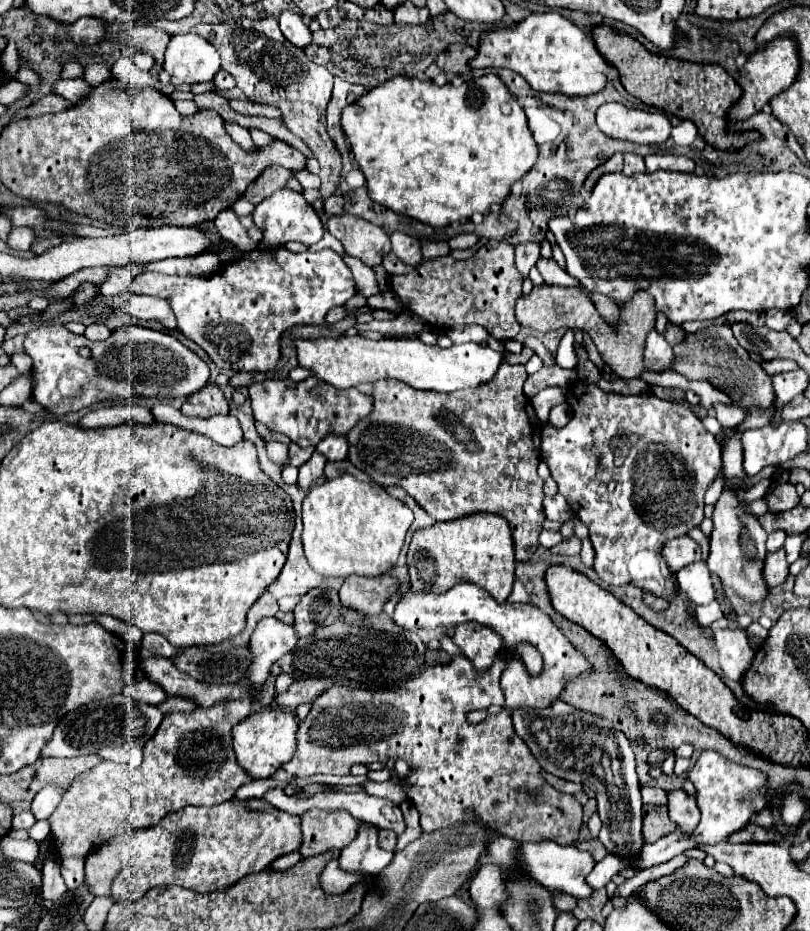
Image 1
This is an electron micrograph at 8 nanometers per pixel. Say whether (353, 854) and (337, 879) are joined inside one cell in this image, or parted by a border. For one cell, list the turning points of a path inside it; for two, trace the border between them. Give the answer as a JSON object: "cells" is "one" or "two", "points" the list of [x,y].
{"cells":"two","points":[[338,859],[339,866],[344,871],[347,871],[349,874],[361,873],[366,877],[371,877],[372,879],[375,879]]}

